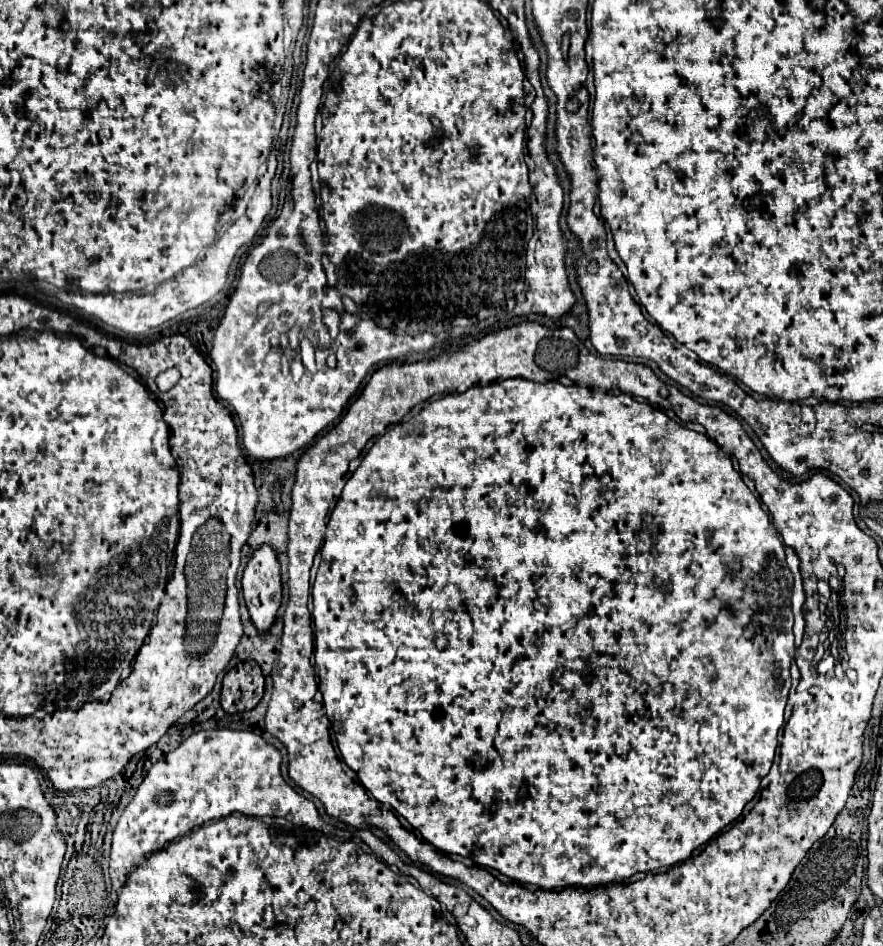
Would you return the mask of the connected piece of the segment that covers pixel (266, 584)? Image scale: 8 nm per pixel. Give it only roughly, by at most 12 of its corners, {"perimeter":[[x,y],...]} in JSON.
{"perimeter":[[272,546],[252,554],[242,590],[254,626],[268,630],[282,600]]}

